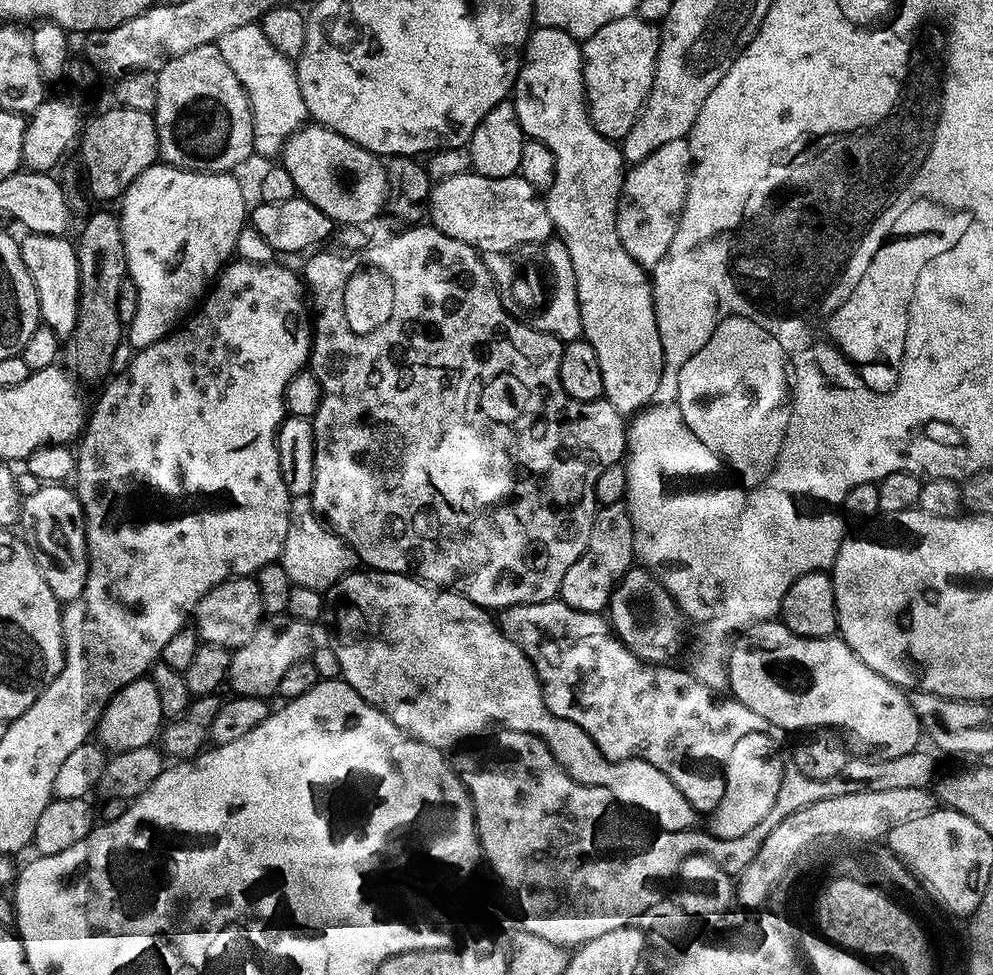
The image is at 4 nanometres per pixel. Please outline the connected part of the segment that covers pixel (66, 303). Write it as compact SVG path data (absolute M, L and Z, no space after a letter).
M28 232L18 240L22 262L26 262L26 270L38 294L41 321L57 338L72 335L76 325L76 311L80 305L80 267L76 257L76 244L68 239L67 235L51 236Z

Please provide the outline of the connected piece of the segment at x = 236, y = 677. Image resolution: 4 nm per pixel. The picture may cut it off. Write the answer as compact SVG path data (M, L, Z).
M287 614L265 619L250 638L250 642L232 652L227 687L232 687L231 691L237 696L275 697L278 681L282 679L284 671L294 666L294 662L311 657L314 651L312 631L306 622Z

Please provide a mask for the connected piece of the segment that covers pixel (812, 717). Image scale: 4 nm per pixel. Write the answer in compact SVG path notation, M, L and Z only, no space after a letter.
M764 620L743 629L731 641L726 663L731 695L742 702L742 706L750 706L754 714L766 718L766 722L774 722L774 726L785 730L839 730L849 737L852 735L864 747L861 749L871 750L881 757L902 756L921 747L922 729L905 689L870 670L839 635L806 638L794 634L783 622Z

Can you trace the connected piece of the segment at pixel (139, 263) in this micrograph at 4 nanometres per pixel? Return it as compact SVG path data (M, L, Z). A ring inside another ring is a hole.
M157 162L146 170L142 170L142 174L138 174L138 178L134 178L134 182L130 182L130 186L125 190L123 196L119 197L120 212L118 211L118 219L122 230L122 242L124 243L126 276L127 279L134 282L134 286L138 290L138 310L134 310L134 318L126 325L126 340L127 343L129 340L133 344L133 349L139 350L150 346L173 331L197 307L198 301L209 291L210 285L220 275L224 265L233 259L238 234L246 226L246 217L250 212L250 204L244 201L244 188L234 177L232 172L191 172L190 170L175 168L173 164Z

